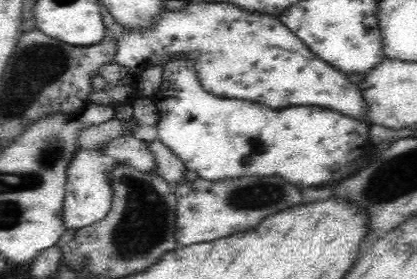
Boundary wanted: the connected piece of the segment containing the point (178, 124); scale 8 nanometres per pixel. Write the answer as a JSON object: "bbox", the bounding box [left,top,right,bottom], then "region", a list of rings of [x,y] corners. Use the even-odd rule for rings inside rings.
{"bbox":[152,57,370,187],"region":[[[173,57],[163,65],[162,83],[152,95],[159,120],[158,138],[173,154],[180,156],[185,169],[196,171],[198,177],[208,181],[236,179],[248,175],[260,177],[284,177],[288,183],[298,187],[312,187],[332,179],[332,175],[346,163],[354,161],[366,151],[370,122],[356,121],[330,108],[318,106],[290,106],[272,111],[260,103],[250,103],[242,99],[221,98],[202,89],[192,61],[184,57]],[[242,159],[247,161],[243,164]]]}

